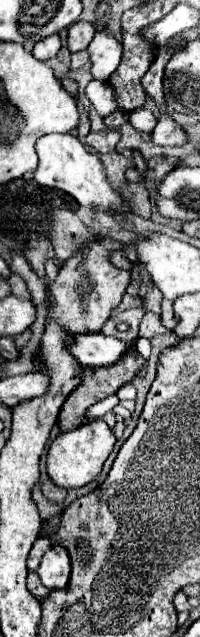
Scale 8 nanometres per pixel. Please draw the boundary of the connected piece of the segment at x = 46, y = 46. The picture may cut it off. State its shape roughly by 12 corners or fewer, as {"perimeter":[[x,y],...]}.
{"perimeter":[[60,34],[40,40],[32,54],[50,60],[62,48]]}

